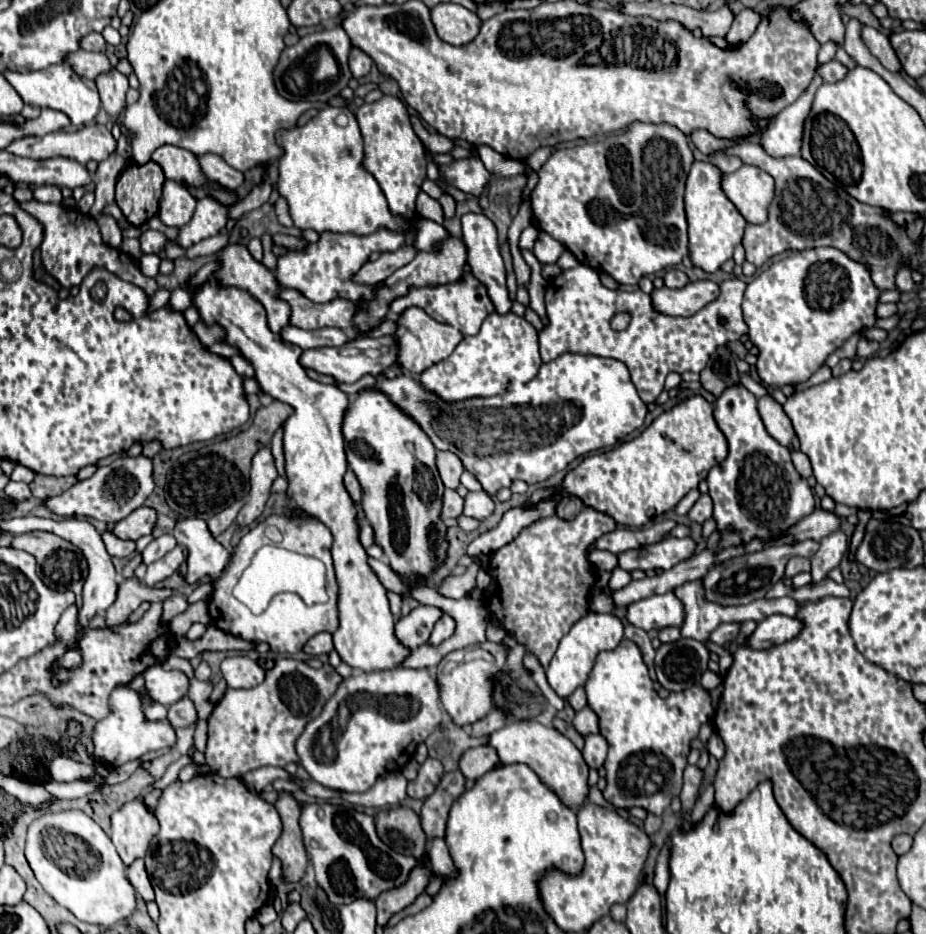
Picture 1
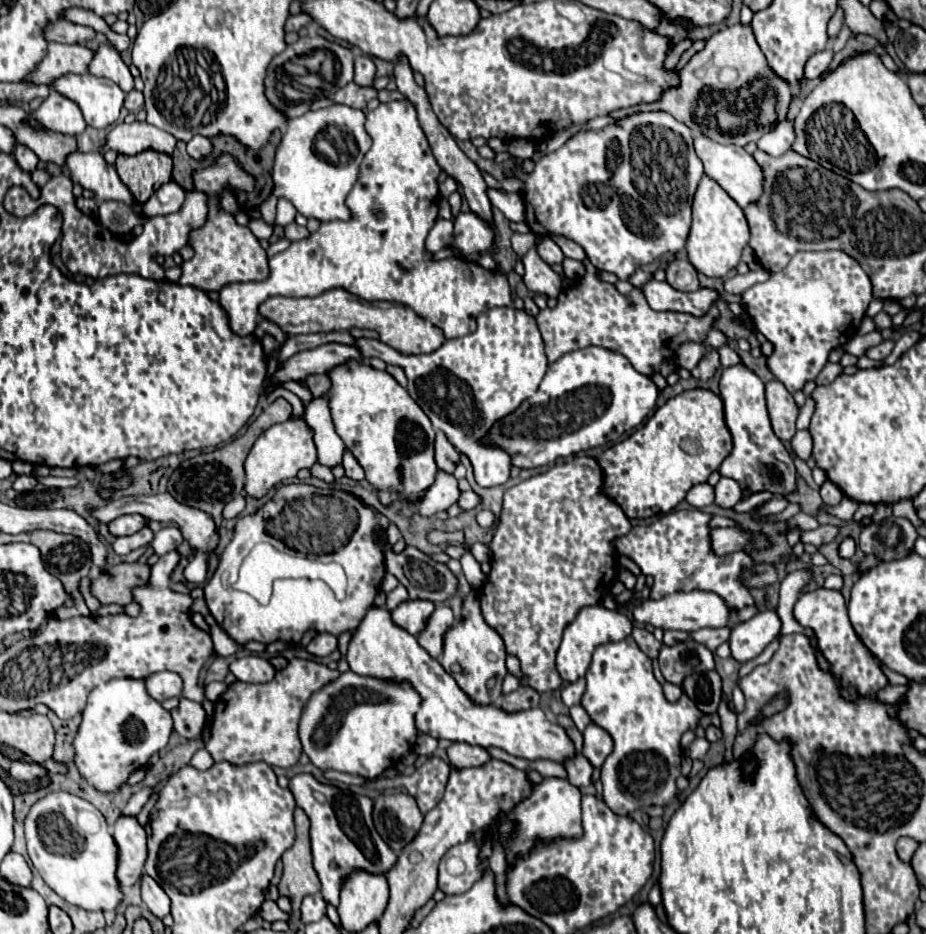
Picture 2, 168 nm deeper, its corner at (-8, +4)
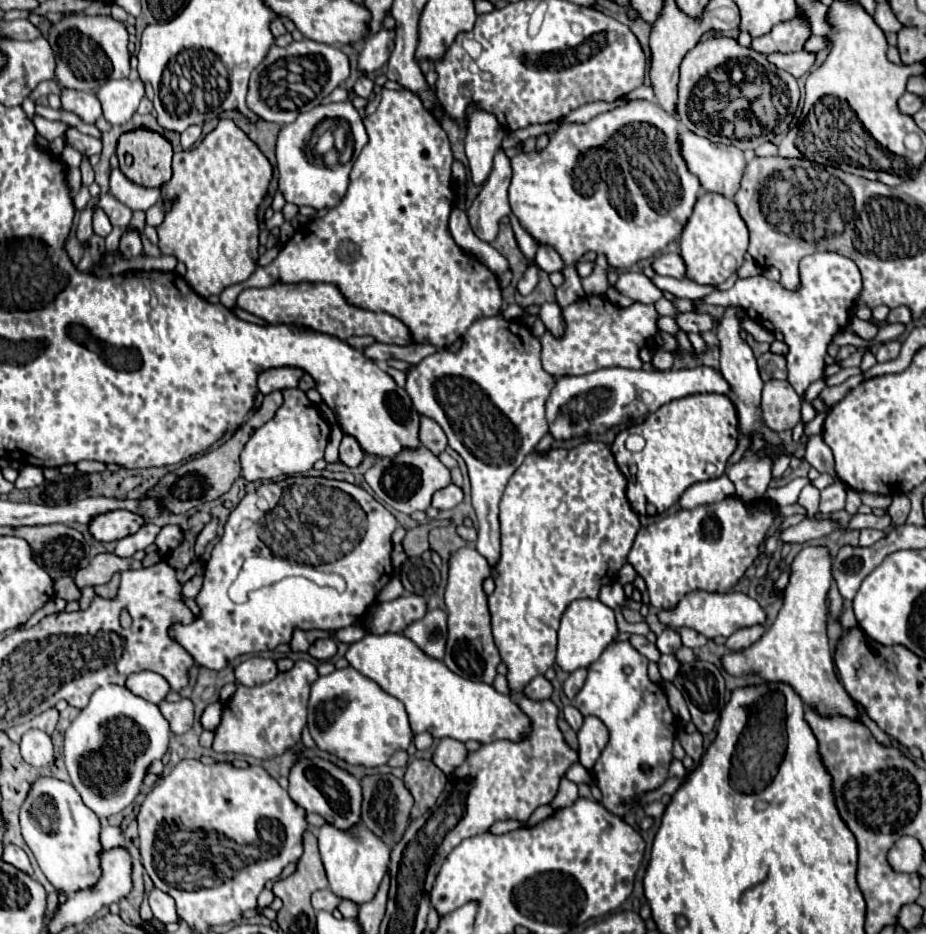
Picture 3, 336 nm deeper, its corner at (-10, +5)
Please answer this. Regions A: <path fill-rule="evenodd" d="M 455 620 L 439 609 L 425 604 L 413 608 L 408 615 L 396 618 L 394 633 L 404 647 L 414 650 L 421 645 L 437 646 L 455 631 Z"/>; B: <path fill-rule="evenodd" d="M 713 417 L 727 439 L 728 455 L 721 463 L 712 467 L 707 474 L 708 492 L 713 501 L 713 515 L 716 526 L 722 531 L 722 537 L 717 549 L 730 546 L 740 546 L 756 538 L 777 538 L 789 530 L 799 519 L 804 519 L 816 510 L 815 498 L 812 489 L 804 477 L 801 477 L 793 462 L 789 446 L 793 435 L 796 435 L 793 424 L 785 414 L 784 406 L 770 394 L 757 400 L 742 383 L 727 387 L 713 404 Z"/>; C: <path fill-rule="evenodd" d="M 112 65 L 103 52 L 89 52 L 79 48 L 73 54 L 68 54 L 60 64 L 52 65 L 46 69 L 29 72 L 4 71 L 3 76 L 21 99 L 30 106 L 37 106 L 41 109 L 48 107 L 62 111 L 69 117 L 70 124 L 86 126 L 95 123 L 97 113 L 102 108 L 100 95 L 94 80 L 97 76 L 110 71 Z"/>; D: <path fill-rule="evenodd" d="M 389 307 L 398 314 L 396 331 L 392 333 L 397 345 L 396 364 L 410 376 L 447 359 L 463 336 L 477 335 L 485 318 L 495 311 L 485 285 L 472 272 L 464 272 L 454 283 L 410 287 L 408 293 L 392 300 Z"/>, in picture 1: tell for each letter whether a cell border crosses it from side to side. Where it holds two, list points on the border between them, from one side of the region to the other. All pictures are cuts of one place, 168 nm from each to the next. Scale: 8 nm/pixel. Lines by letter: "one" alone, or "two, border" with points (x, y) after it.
A: two, border (443, 614), (432, 626), (426, 641), (427, 643)
B: two, border (758, 400), (757, 410), (764, 428), (787, 448)
C: two, border (62, 62), (75, 73), (93, 80)
D: two, border (398, 314), (408, 306), (416, 306), (439, 322), (450, 324), (464, 335)

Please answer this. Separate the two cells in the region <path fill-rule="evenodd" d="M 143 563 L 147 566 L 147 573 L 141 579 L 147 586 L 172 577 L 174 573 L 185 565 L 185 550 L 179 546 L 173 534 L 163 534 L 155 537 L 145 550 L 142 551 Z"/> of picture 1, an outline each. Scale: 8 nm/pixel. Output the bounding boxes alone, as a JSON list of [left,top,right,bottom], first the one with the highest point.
[[142,534,177,566],[141,544,185,586]]

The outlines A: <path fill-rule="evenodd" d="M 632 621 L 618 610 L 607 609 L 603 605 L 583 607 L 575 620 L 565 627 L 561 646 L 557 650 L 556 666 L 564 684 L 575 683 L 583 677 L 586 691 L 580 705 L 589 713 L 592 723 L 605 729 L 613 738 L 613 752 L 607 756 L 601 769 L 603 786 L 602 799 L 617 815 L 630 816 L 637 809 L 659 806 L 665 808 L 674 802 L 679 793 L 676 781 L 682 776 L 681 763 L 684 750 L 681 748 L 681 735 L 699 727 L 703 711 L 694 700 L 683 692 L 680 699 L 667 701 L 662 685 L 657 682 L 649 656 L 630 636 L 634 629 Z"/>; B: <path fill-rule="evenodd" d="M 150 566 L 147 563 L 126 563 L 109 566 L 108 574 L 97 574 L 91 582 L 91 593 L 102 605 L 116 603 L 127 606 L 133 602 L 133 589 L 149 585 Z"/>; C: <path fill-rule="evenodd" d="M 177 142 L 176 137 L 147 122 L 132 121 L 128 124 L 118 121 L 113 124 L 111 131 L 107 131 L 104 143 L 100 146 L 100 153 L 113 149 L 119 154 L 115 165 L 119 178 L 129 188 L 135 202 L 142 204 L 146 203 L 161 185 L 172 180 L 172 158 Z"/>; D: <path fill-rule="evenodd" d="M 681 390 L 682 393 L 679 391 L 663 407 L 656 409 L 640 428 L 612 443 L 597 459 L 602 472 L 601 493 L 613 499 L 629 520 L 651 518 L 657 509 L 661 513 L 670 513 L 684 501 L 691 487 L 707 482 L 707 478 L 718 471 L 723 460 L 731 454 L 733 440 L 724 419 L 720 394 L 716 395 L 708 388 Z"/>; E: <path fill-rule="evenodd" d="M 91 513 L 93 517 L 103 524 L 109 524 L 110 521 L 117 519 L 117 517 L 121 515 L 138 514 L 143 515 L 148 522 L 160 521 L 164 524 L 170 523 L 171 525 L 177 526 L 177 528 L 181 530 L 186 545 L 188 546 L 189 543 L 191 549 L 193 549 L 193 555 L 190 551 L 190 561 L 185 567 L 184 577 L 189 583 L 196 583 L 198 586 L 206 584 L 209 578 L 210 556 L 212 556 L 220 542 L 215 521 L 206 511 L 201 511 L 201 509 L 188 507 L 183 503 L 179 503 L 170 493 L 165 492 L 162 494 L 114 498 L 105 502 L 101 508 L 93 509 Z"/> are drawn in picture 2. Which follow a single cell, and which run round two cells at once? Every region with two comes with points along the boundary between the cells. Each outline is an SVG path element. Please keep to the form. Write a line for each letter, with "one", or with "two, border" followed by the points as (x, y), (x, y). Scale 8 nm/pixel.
A: two, border (629, 636), (599, 645), (592, 652), (591, 662), (584, 677)
B: one
C: two, border (119, 155), (132, 155), (142, 150), (151, 149), (172, 157)
D: one
E: one

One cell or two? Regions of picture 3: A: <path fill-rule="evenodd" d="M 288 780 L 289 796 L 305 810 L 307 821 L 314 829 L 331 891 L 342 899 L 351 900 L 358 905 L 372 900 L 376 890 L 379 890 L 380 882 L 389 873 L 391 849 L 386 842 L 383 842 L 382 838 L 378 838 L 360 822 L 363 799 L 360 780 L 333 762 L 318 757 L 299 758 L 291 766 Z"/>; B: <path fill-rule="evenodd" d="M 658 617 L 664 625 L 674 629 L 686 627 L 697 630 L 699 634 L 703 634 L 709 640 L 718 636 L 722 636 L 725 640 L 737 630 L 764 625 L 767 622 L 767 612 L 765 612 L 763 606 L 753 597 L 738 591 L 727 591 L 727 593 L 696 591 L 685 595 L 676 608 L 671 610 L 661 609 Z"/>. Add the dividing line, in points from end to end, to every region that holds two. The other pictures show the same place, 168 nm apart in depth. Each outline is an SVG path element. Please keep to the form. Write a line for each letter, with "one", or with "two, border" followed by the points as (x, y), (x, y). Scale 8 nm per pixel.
A: two, border (359, 820), (346, 829), (341, 829), (328, 822), (314, 829)
B: one

